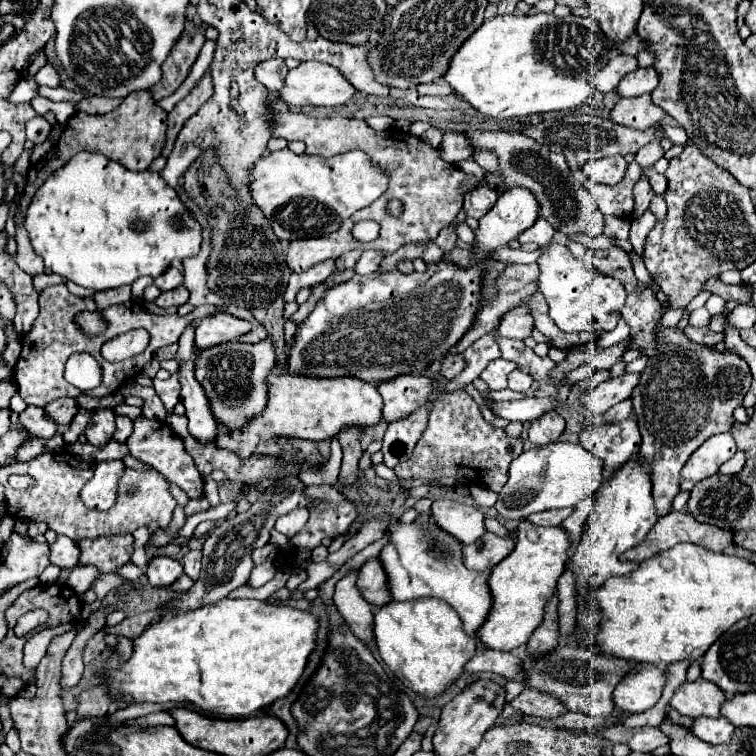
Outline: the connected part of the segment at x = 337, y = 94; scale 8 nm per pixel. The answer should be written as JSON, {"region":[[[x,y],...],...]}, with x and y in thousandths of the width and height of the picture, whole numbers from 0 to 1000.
{"region":[[[398,82],[377,103],[372,132],[388,140],[448,140],[470,127],[470,114],[440,87]]]}

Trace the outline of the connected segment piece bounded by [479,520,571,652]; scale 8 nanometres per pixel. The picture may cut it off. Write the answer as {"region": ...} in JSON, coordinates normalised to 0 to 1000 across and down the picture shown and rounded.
{"region":[[[692,688],[687,693],[681,728],[652,751],[647,762],[647,778],[652,783],[652,810],[642,831],[634,836],[634,847],[647,860],[676,862],[694,854],[700,841],[713,831],[721,817],[721,802],[737,783],[737,770],[747,757],[753,741],[755,712],[747,698],[716,698]]]}

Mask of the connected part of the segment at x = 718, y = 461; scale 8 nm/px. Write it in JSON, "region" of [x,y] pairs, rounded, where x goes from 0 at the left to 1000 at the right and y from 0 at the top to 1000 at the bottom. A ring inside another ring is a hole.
{"region":[[[946,574],[938,582],[933,582],[933,587],[927,587],[927,593],[922,593],[922,598],[917,598],[917,603],[909,608],[906,619],[903,619],[903,635],[917,635],[925,638],[933,630],[940,630],[948,624],[948,619],[962,611],[964,606],[970,606],[970,601],[975,598],[972,582],[964,574]]]}

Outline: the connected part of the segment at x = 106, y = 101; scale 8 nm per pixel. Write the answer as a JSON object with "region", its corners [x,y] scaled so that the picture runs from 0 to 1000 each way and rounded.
{"region":[[[118,127],[104,135],[102,147],[108,147],[120,152],[136,152],[155,143],[163,130],[139,130],[138,127]]]}

